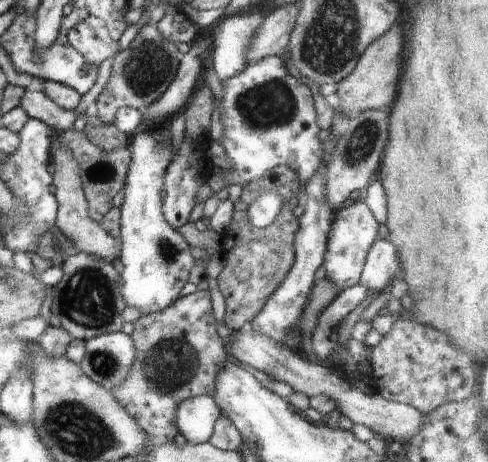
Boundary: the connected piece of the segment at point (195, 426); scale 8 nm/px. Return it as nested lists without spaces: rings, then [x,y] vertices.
[[[200,394],[178,404],[176,428],[188,443],[197,445],[208,442],[220,415],[214,399],[208,394]]]

